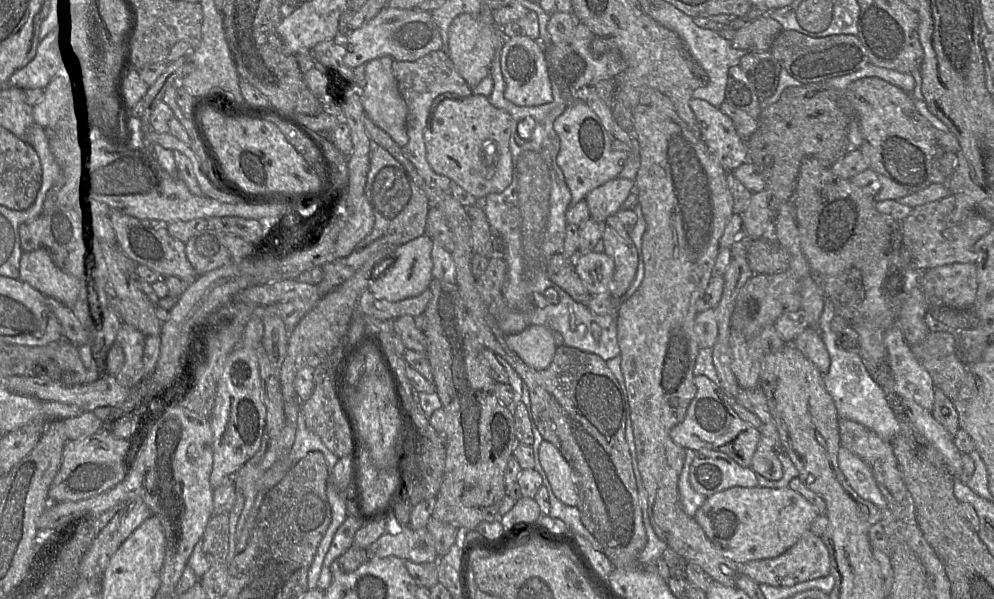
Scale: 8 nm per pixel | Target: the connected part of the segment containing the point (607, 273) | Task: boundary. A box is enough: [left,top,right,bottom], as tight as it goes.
[574,251,614,295]

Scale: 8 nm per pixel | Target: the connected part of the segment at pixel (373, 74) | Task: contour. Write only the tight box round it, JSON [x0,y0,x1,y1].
[361,56,408,147]

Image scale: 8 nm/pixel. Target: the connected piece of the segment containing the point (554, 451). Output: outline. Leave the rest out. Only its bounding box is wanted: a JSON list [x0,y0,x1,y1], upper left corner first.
[539,440,579,506]

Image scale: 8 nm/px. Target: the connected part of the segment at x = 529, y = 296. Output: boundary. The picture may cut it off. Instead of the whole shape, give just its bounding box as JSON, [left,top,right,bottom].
[483,28,620,361]

